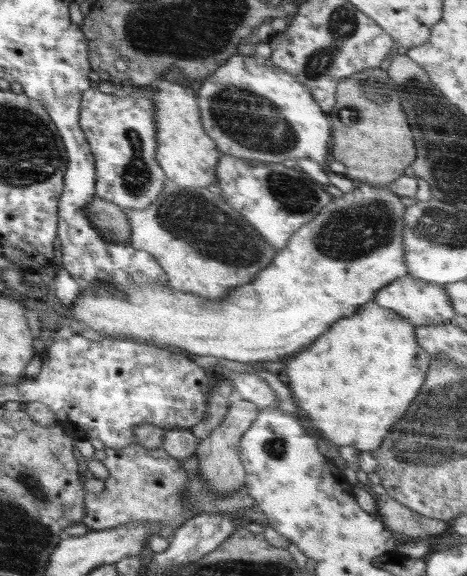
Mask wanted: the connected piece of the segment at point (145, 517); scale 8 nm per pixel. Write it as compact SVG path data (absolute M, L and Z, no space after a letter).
M132 443L122 449L104 449L106 458L101 462L108 468L109 474L105 481L104 491L100 493L86 493L86 513L80 524L90 530L110 530L118 527L151 521L161 524L160 532L156 534L162 538L170 538L188 520L197 513L192 508L184 508L182 493L188 485L188 472L175 457L168 455L164 448L146 449L138 443Z

